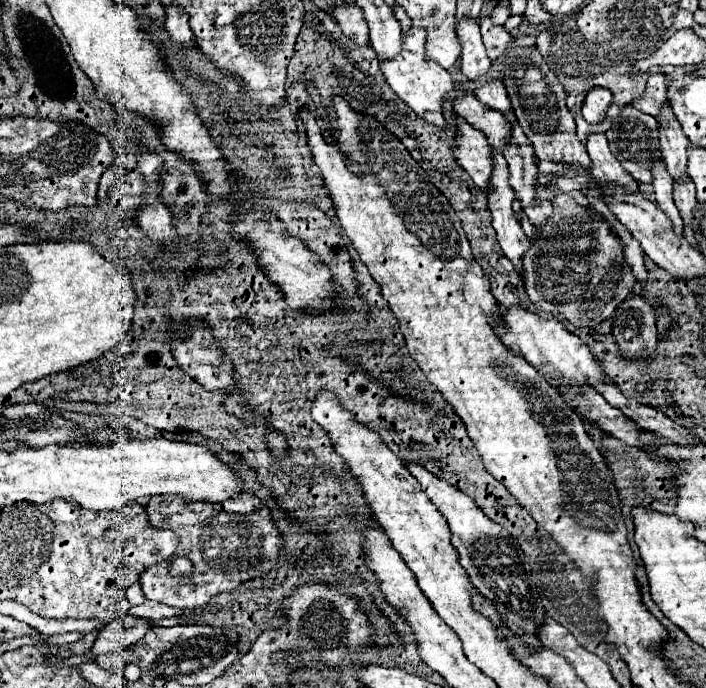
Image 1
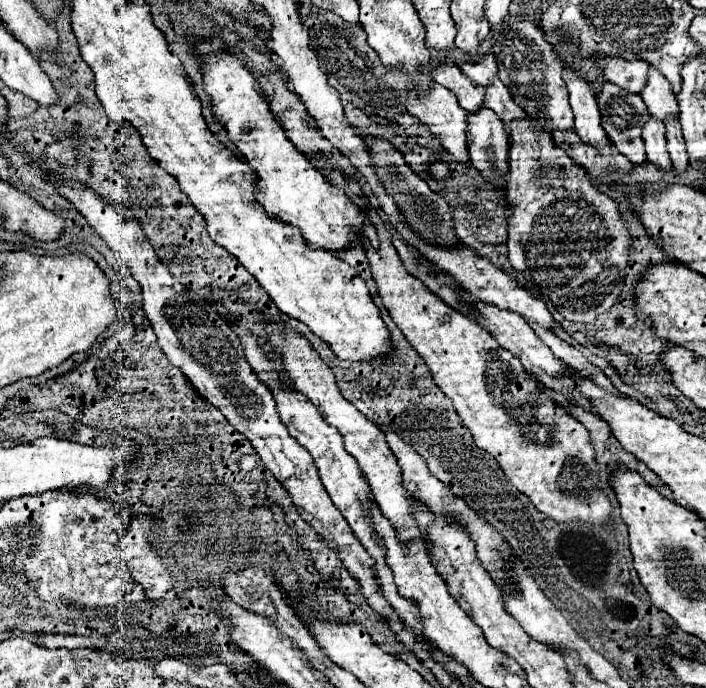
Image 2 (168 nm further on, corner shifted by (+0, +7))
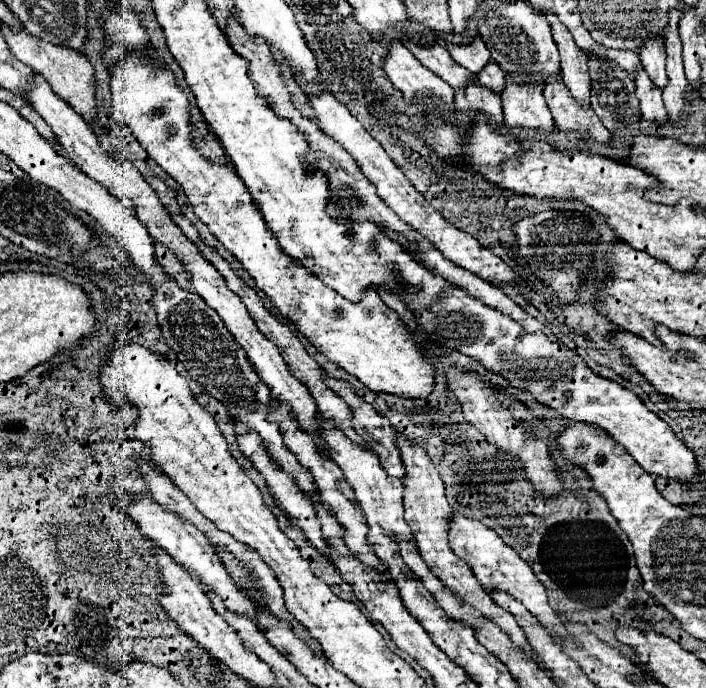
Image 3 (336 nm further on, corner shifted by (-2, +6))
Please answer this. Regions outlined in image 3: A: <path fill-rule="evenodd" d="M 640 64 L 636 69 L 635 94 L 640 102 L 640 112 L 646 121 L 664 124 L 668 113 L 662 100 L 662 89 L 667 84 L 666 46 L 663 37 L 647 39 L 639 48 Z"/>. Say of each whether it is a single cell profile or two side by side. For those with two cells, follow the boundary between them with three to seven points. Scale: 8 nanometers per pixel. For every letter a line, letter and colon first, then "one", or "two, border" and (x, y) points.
A: two, border (641, 62), (651, 81), (661, 89)

